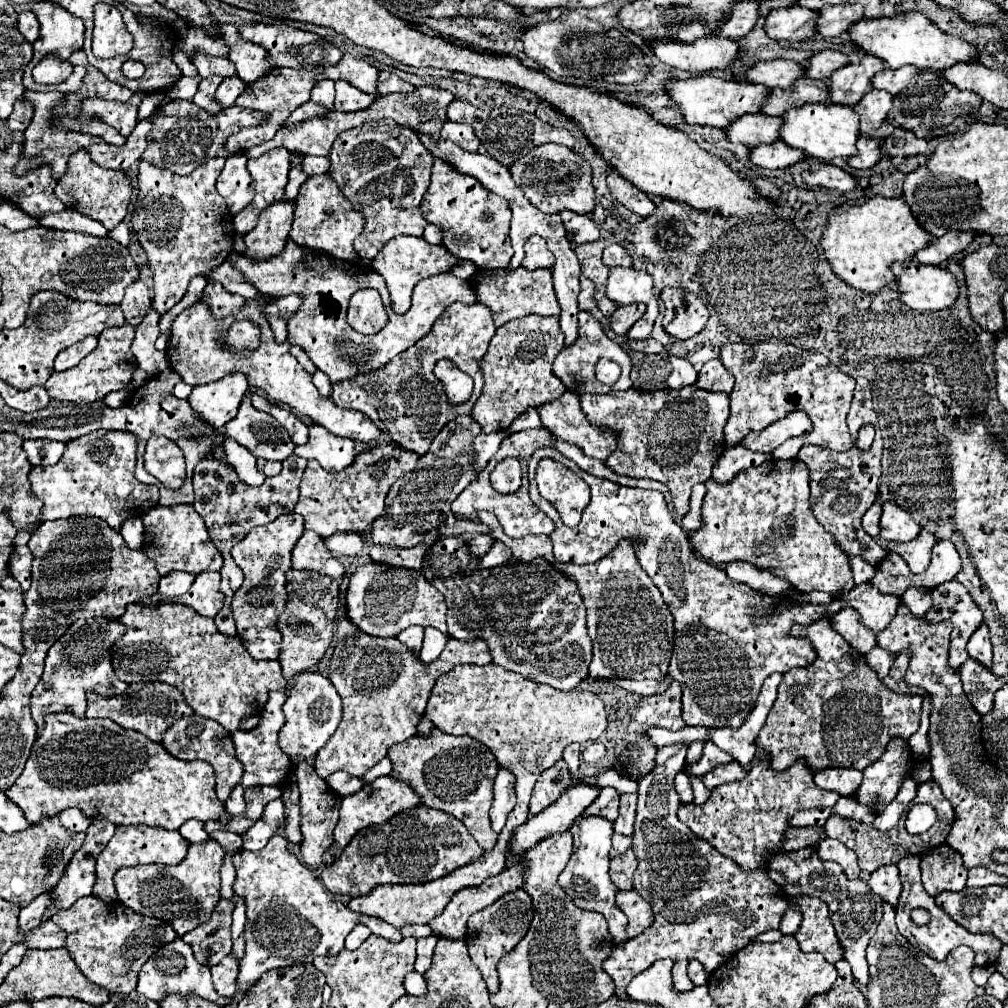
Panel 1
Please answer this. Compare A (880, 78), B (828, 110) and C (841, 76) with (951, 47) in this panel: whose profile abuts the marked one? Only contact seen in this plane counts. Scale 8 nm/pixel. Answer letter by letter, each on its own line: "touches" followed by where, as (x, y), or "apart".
A: touches (904, 65)
B: apart
C: touches (877, 58)

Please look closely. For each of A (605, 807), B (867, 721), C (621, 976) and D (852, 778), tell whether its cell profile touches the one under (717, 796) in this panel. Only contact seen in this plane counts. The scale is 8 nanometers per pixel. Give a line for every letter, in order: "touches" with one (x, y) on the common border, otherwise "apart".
A: apart
B: touches (790, 766)
C: touches (712, 845)
D: touches (824, 789)

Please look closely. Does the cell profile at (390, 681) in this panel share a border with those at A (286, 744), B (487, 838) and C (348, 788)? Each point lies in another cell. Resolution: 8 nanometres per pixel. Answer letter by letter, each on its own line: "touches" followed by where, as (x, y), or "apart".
A: touches (341, 711)
B: touches (399, 743)
C: touches (345, 772)

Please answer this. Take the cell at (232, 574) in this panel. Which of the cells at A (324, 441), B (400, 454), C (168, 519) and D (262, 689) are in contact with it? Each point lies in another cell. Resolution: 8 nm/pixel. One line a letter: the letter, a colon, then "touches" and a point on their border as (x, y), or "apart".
A: touches (300, 456)
B: touches (299, 485)
C: touches (209, 536)
D: touches (220, 631)

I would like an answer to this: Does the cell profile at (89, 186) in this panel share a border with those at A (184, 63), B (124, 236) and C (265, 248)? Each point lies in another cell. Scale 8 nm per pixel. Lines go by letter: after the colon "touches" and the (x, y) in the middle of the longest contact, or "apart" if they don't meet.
A: apart
B: touches (116, 226)
C: apart

